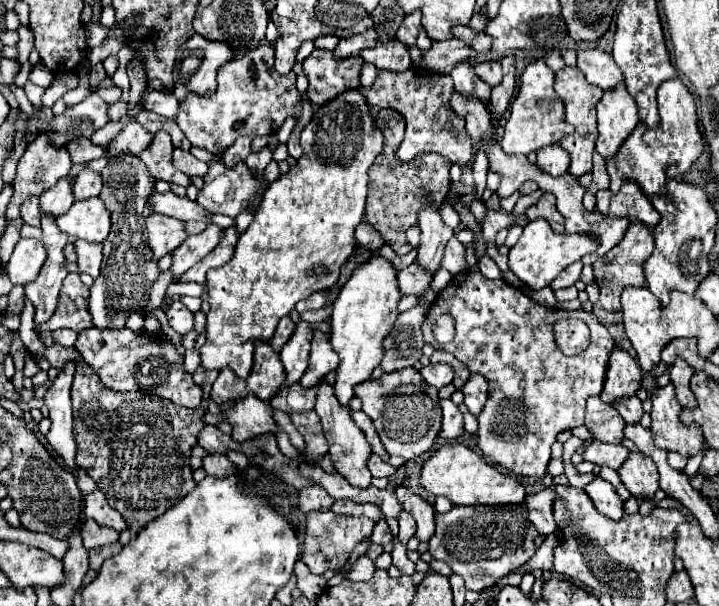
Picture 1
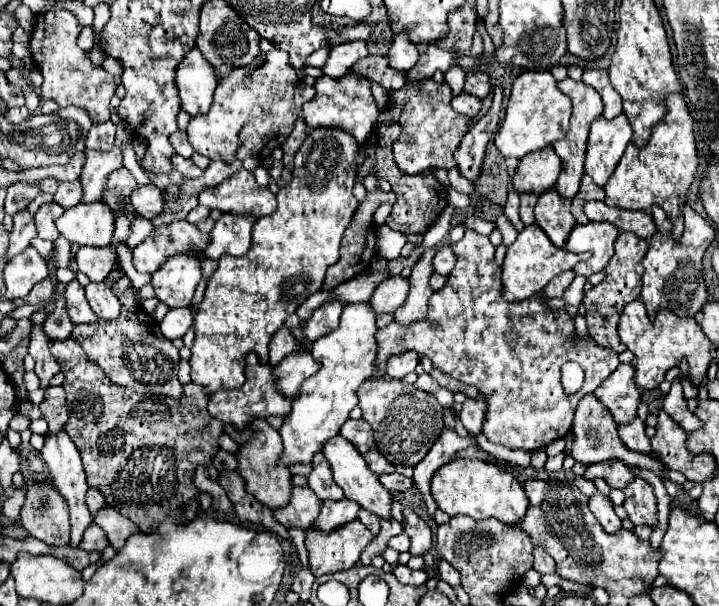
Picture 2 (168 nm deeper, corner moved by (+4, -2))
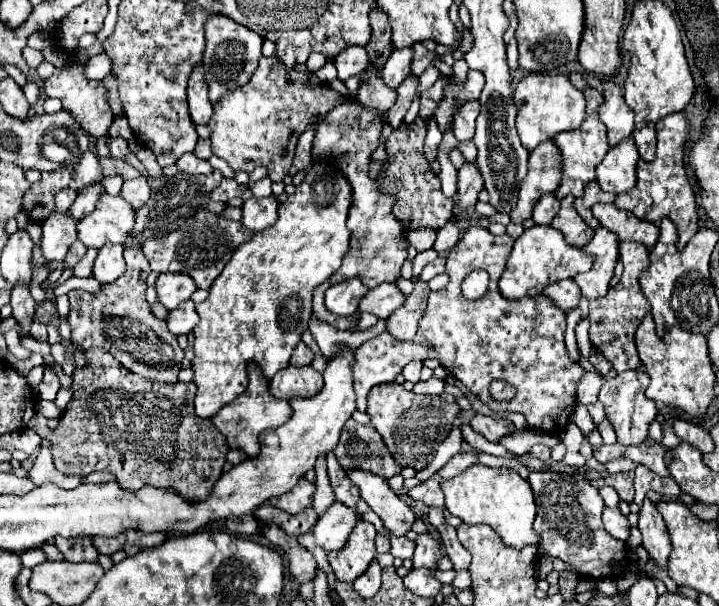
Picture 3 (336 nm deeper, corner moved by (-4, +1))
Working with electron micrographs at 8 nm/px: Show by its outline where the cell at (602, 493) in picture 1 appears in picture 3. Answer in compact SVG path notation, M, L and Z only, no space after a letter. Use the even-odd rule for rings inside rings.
M604 509L604 527L606 531L616 537L618 541L628 541L630 537L630 525L628 525L628 519L620 513L620 509Z

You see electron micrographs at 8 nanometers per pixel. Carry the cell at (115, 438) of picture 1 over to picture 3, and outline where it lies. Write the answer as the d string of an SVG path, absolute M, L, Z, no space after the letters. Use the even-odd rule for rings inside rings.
M88 349L86 357L88 365L72 373L74 399L60 417L58 429L50 431L46 427L46 419L40 413L30 421L30 427L42 439L52 441L50 449L54 457L54 467L64 475L78 475L78 477L86 477L94 471L110 471L116 475L118 483L124 489L136 491L142 485L156 485L156 487L172 487L188 501L206 499L214 483L222 475L228 445L224 443L224 437L216 433L216 427L212 425L210 419L196 417L194 413L196 385L180 381L176 385L148 381L144 377L126 371L104 349Z

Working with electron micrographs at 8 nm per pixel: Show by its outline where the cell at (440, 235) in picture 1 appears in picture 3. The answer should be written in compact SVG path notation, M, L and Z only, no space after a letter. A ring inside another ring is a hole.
M416 281L414 291L406 297L404 305L400 305L400 309L396 309L396 313L392 313L386 319L386 331L398 339L398 341L410 341L416 335L418 329L418 321L424 315L426 309L426 301L428 301L428 285L424 281Z

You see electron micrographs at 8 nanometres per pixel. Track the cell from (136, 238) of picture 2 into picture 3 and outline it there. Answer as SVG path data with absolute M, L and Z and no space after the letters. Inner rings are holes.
M128 245L124 251L128 269L114 283L102 285L100 293L88 293L82 289L70 291L70 313L68 323L72 329L72 345L76 349L92 349L102 347L110 351L128 371L156 379L160 383L176 383L180 363L184 359L184 351L180 349L176 335L172 335L166 327L166 321L156 319L150 313L150 305L144 299L146 293L146 277L150 273L148 259L142 253L142 247Z

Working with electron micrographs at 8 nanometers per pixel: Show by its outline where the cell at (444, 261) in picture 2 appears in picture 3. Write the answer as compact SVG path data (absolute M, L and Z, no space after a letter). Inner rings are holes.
M440 255L436 261L428 263L428 265L422 269L422 275L420 275L420 279L422 279L422 281L430 281L434 275L438 275L438 273L444 273L444 265L446 265L446 259Z

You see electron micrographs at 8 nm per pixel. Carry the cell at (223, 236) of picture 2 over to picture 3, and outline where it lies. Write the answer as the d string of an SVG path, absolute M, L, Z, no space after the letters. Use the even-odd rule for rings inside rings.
M274 195L250 197L242 205L242 225L252 229L254 233L274 225L276 217L278 217L278 201Z

